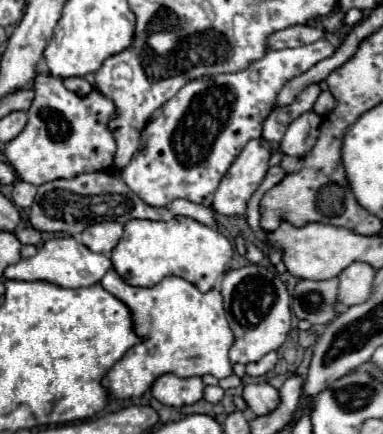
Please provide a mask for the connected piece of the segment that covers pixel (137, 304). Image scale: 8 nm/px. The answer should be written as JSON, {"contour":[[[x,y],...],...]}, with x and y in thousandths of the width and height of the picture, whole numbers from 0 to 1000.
{"contour":[[[298,620],[261,643],[261,657],[339,712],[350,767],[371,781],[266,873],[266,892],[287,919],[324,924],[371,915],[397,896],[397,882],[433,859],[465,869],[559,864],[564,873],[606,864],[595,809],[611,790],[611,772],[590,740],[569,666],[522,675],[501,652],[470,638],[433,638],[407,661],[345,661],[329,657]]]}

